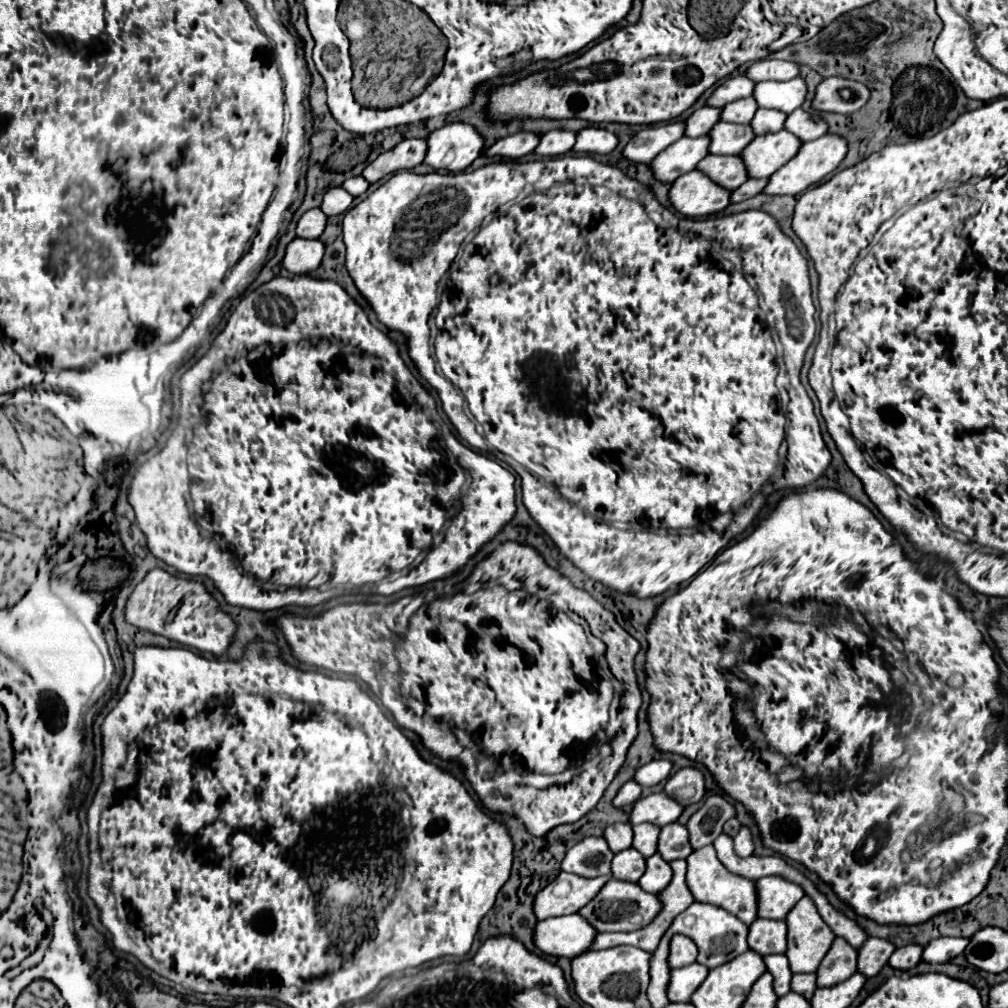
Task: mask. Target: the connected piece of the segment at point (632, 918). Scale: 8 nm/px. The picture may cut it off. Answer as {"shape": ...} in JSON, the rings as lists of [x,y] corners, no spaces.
{"shape":[[[608,879],[604,887],[598,891],[598,895],[584,905],[578,915],[582,915],[598,933],[602,931],[636,931],[648,925],[652,917],[660,911],[660,901],[652,893],[644,893],[636,883],[626,883],[626,881],[616,881]]]}

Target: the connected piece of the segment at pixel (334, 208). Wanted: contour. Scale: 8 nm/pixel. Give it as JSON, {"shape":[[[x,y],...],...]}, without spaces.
{"shape":[[[334,187],[334,189],[330,189],[330,191],[324,195],[324,201],[322,201],[320,209],[322,209],[328,217],[332,217],[332,215],[340,215],[340,213],[348,211],[348,207],[352,205],[352,201],[354,201],[354,197],[352,197],[348,191],[344,191],[342,187]]]}

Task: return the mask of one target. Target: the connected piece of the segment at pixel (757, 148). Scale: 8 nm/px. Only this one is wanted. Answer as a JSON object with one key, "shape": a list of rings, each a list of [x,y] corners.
{"shape":[[[788,131],[754,137],[740,153],[748,179],[770,177],[776,169],[780,169],[780,165],[796,155],[796,149],[800,149],[800,145],[802,143],[798,137],[792,137]]]}

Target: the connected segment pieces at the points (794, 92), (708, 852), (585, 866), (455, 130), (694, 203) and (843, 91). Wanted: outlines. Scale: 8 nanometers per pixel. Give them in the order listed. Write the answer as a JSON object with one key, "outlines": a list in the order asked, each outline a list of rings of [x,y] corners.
{"outlines":[[[[800,77],[784,81],[784,83],[780,83],[780,81],[760,81],[760,83],[754,85],[752,97],[756,99],[758,107],[792,113],[806,99],[806,83]]],[[[708,845],[706,849],[698,849],[698,851],[690,853],[686,863],[688,863],[686,885],[688,885],[694,901],[722,907],[728,913],[732,913],[736,919],[740,919],[744,925],[750,925],[756,919],[756,887],[754,887],[754,881],[742,879],[734,873],[728,873],[728,869],[724,869],[724,865],[720,865],[720,861],[716,857],[716,849],[712,845]]],[[[586,837],[564,855],[560,869],[580,877],[602,877],[610,873],[614,853],[608,849],[604,837]]],[[[466,123],[444,125],[430,133],[426,145],[424,165],[436,171],[464,171],[482,153],[482,137]]],[[[690,171],[672,183],[668,201],[684,217],[704,217],[726,209],[730,205],[728,193],[720,185],[714,185],[714,181],[708,181],[700,171]]],[[[828,77],[816,87],[812,109],[818,113],[854,113],[868,101],[868,89],[850,79]]]]}

